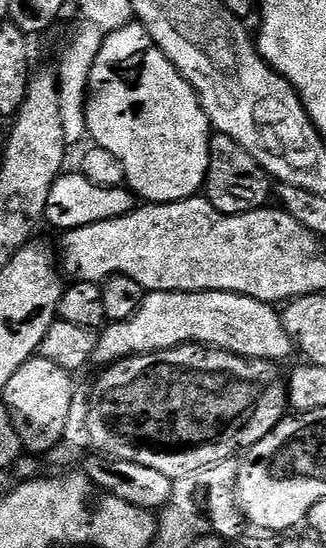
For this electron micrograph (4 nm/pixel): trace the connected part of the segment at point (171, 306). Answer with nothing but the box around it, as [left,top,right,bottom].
[95,292,294,366]

